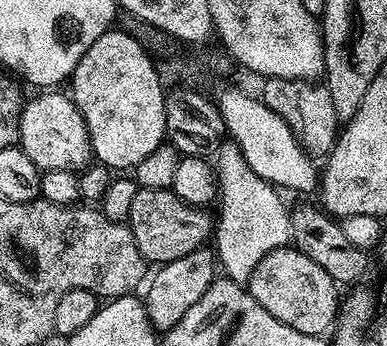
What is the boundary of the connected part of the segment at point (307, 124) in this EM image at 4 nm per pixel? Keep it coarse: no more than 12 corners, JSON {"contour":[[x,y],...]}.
{"contour":[[262,81],[263,103],[307,155],[326,157],[341,131],[327,87]]}

